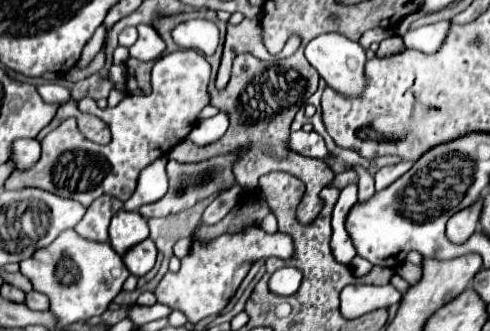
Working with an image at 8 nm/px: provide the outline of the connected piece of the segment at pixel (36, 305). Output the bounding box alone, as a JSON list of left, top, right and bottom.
[25,290,49,310]

